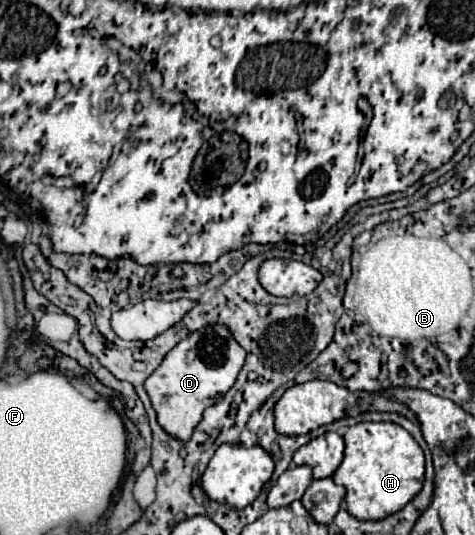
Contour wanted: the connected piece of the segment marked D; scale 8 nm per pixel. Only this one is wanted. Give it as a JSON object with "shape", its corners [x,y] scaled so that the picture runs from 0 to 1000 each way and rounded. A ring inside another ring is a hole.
{"shape":[[[446,606],[400,621],[379,636],[341,673],[341,680],[307,710],[307,733],[320,748],[320,759],[333,774],[337,796],[379,819],[396,822],[404,804],[421,789],[429,763],[455,755],[497,714],[501,695],[514,684],[518,658],[493,636],[480,609]]]}

